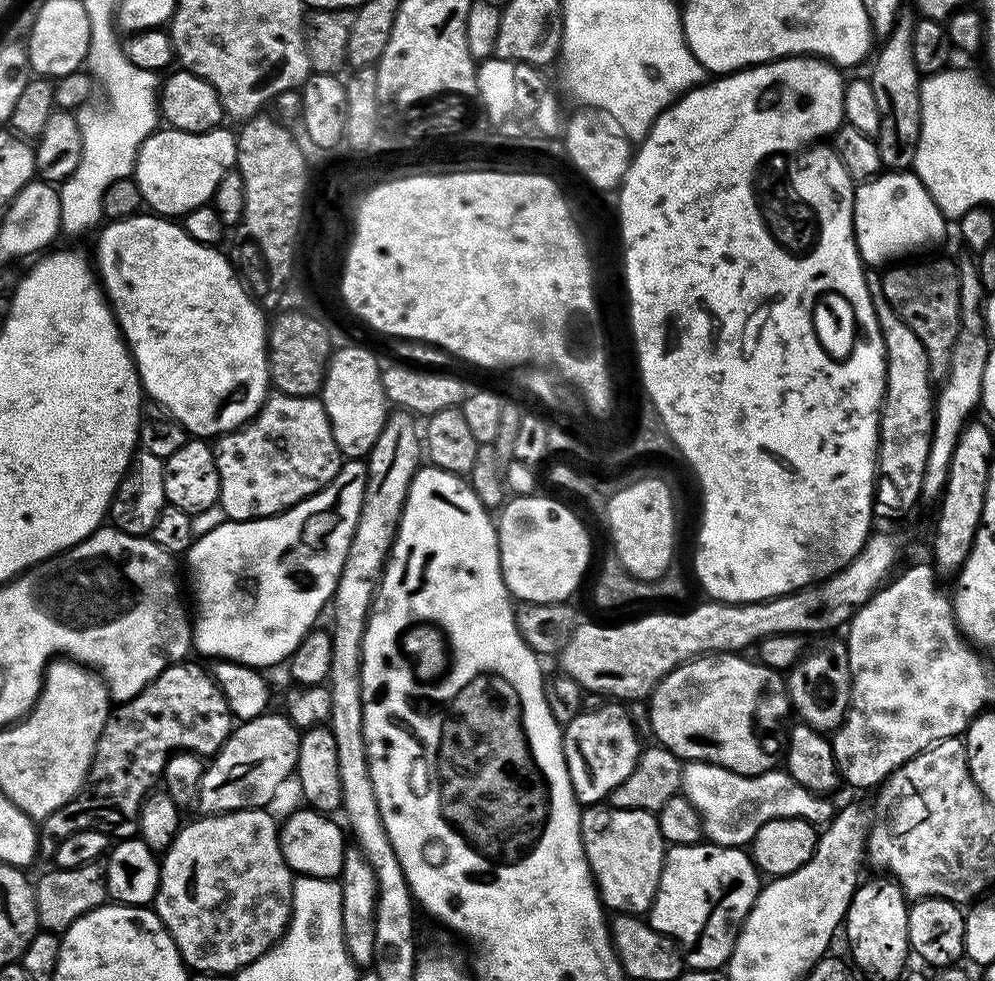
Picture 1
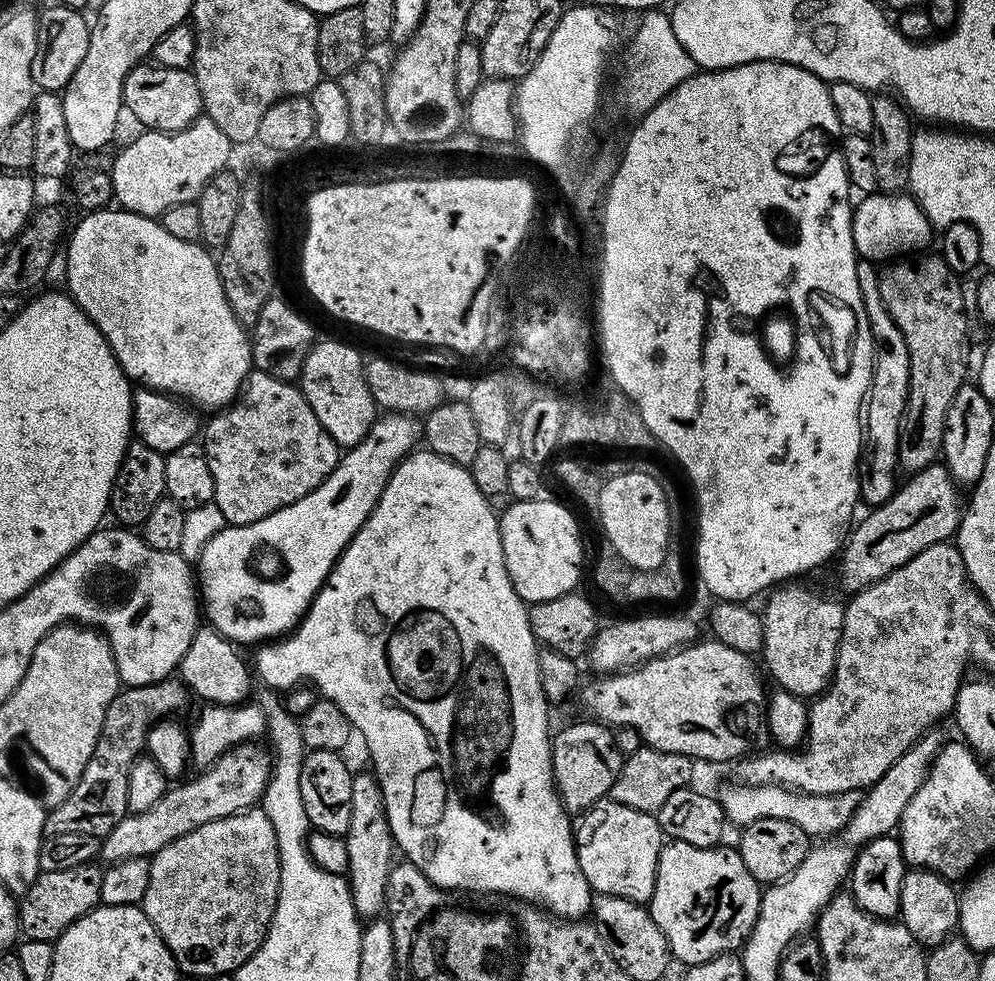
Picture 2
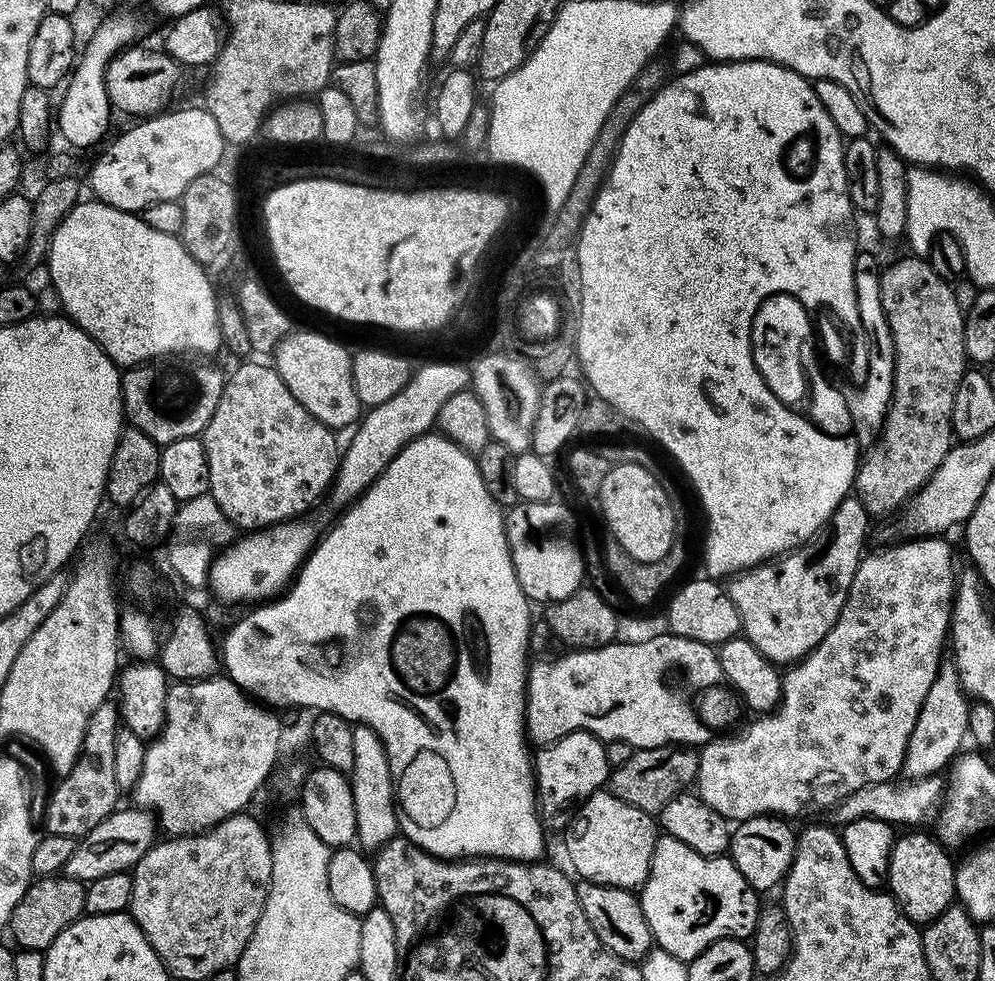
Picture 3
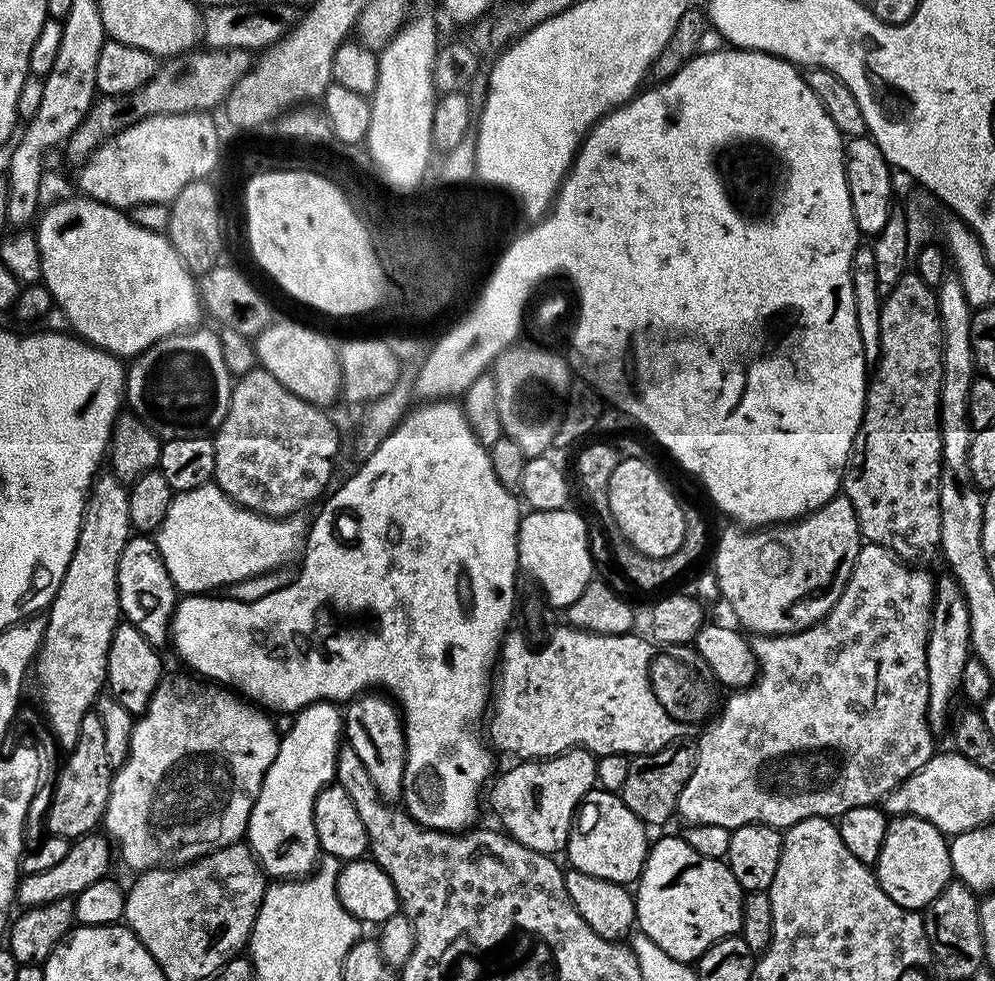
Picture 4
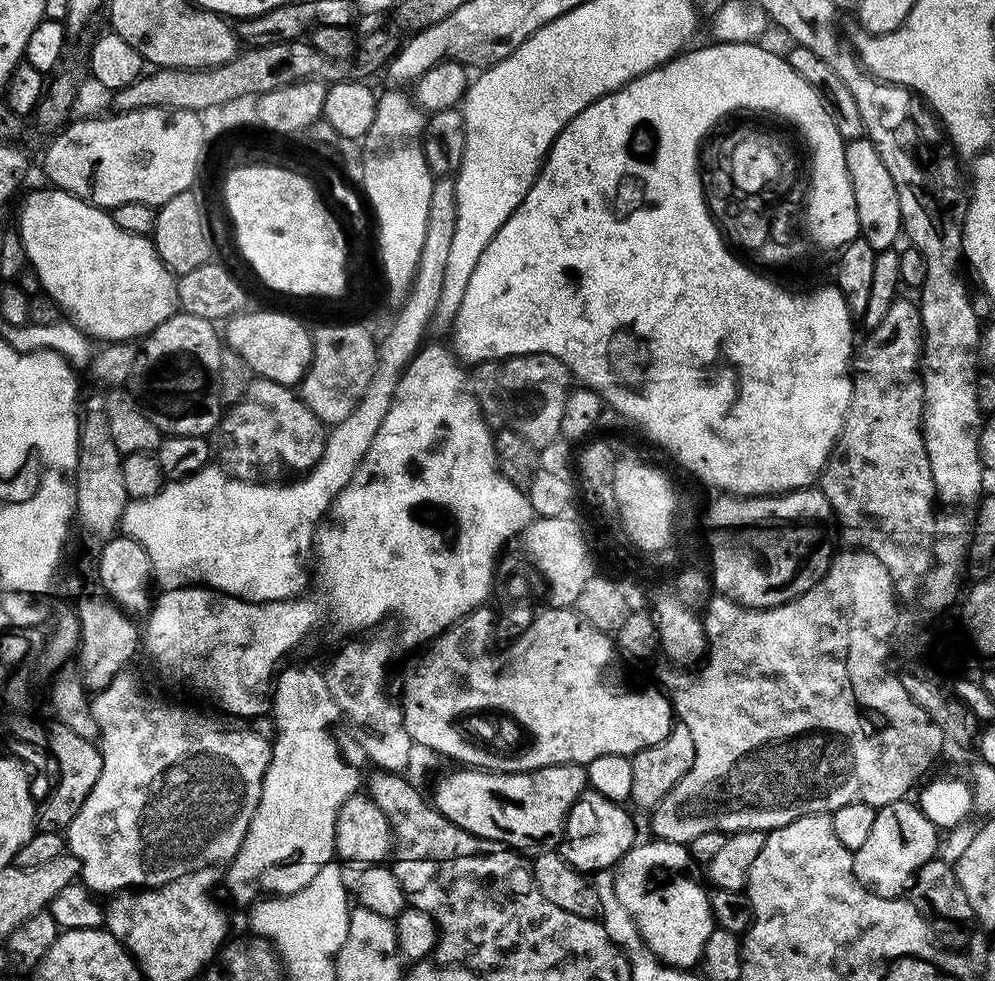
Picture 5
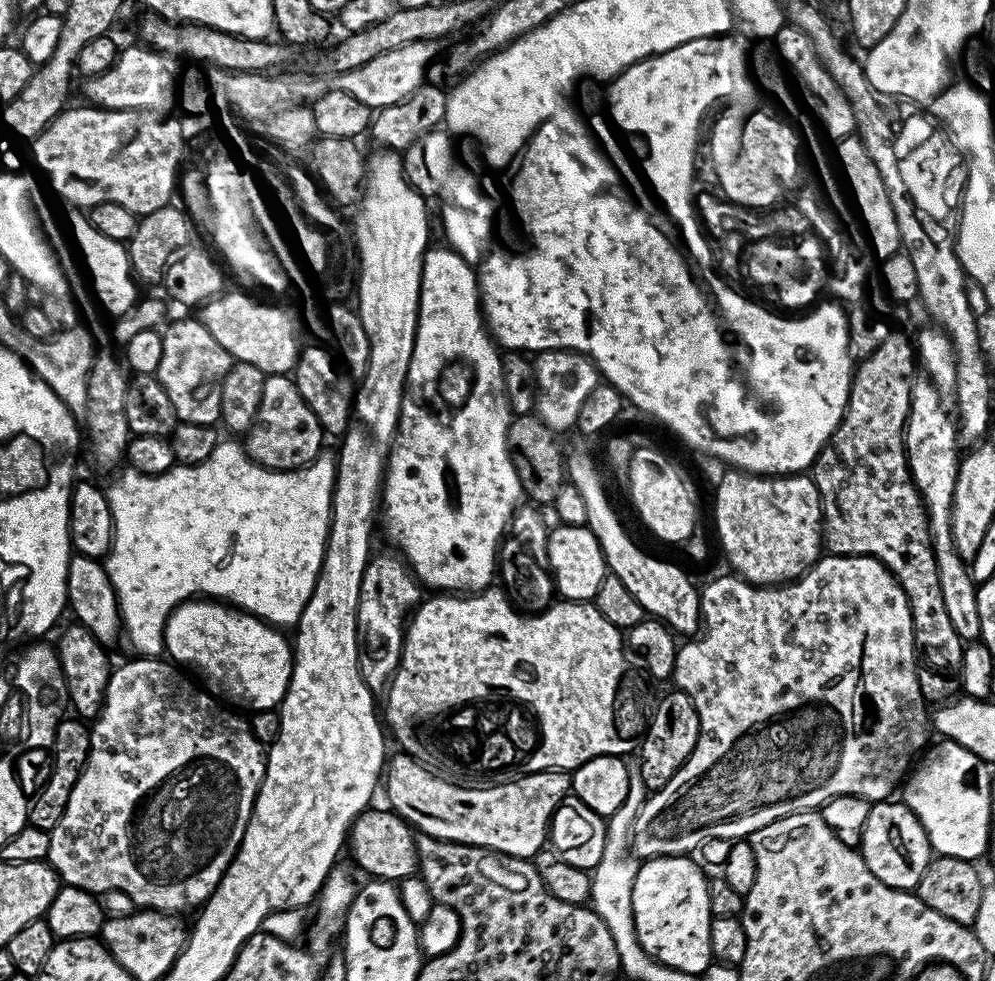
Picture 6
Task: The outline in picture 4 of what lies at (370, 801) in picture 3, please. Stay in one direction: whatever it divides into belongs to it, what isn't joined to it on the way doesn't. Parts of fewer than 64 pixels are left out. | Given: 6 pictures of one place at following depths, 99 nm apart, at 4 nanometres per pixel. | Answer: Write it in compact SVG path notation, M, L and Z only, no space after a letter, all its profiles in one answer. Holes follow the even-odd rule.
M361 694L347 701L343 709L342 732L347 747L352 748L362 761L362 766L366 766L366 774L370 774L380 797L386 802L399 801L404 790L404 767L408 753L399 707L387 695Z

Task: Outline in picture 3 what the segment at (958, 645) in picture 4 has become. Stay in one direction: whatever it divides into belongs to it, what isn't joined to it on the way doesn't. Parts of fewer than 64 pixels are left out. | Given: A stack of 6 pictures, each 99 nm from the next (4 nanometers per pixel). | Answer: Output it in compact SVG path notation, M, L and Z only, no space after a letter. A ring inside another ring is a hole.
M941 663L938 674L922 702L922 710L914 722L914 730L908 739L902 769L905 781L924 780L927 776L943 773L953 759L961 755L965 747L964 740L966 742L966 737L969 735L969 705L969 697L960 686L960 675L956 672L955 663Z

